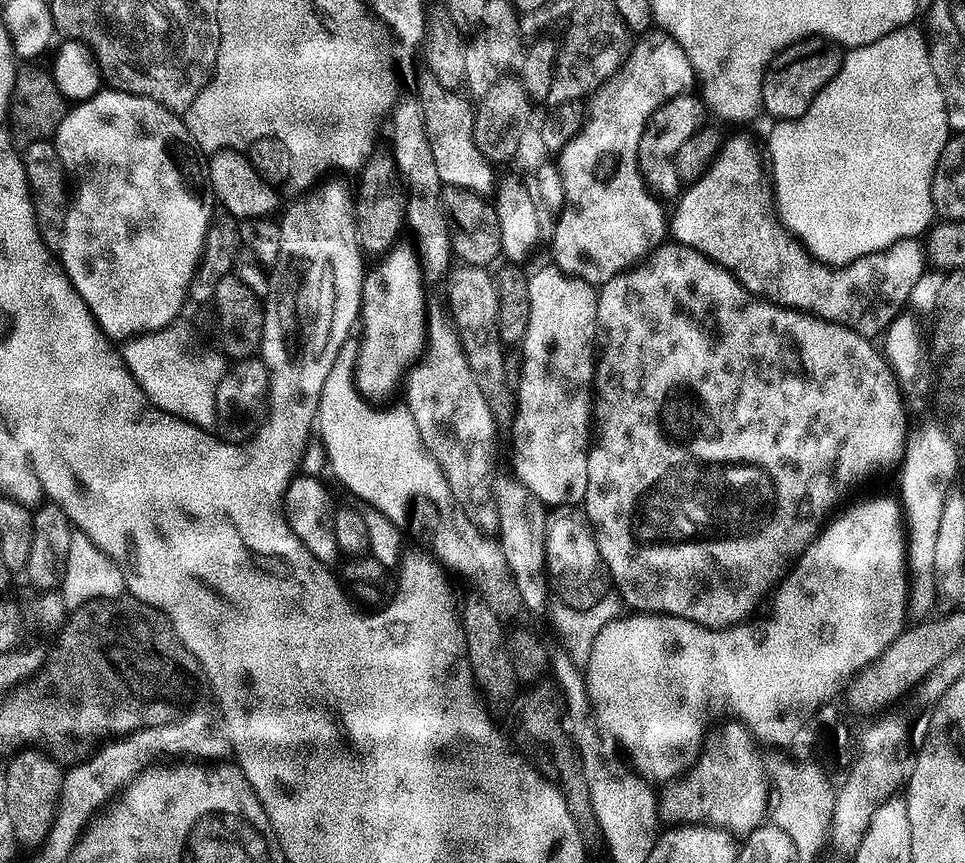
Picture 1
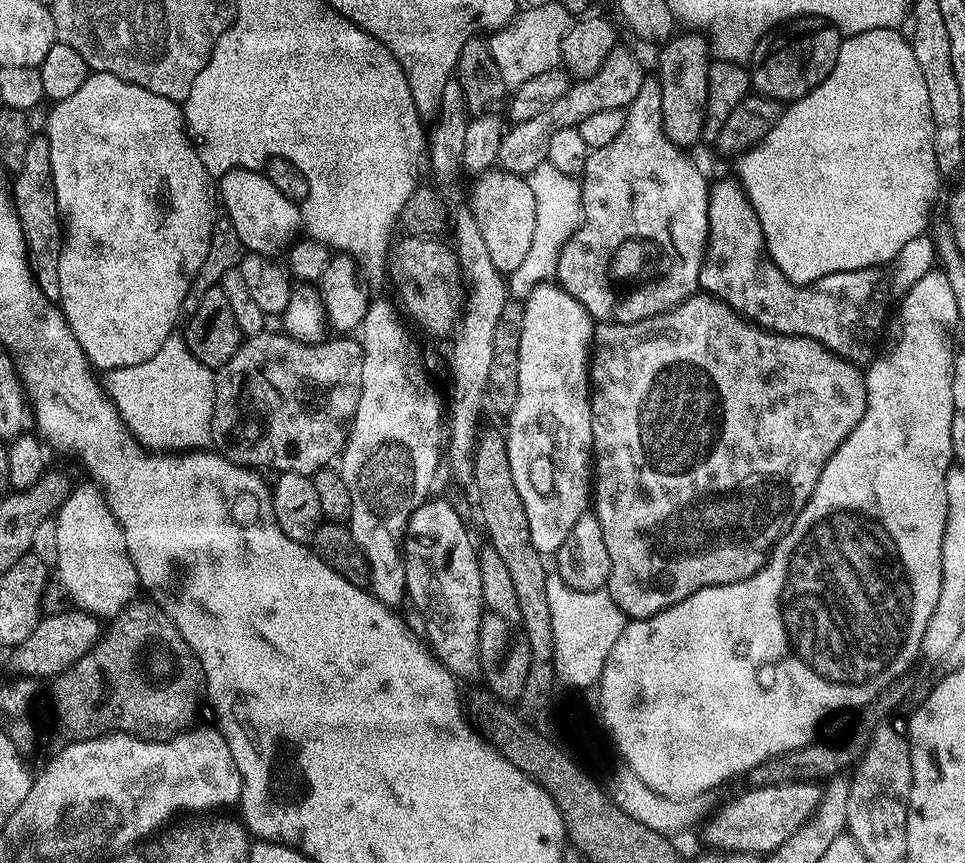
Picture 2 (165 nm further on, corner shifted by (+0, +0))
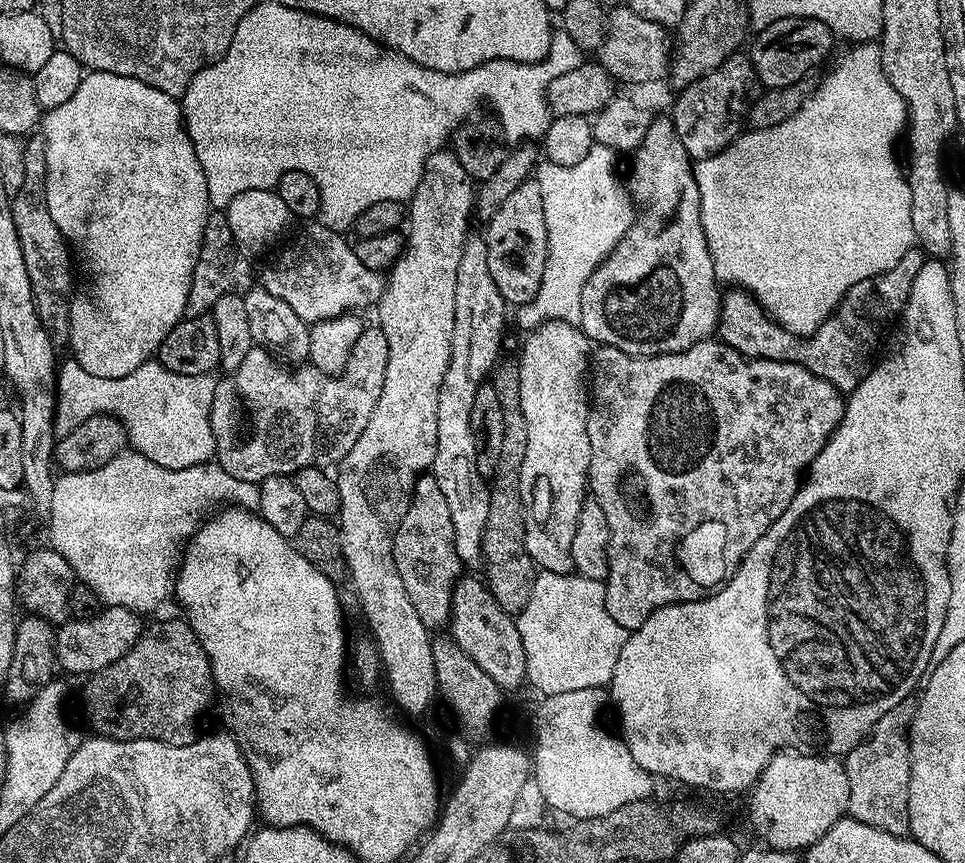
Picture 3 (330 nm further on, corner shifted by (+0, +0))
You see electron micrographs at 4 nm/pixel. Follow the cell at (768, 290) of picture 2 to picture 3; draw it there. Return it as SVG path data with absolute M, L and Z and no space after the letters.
M913 246L909 252L902 254L898 266L874 278L866 278L866 282L858 282L858 286L850 286L840 307L813 336L795 336L772 319L752 295L743 288L733 287L723 293L720 302L719 339L750 360L800 364L818 374L818 378L826 378L841 394L847 394L859 386L862 378L866 378L874 363L872 355L880 344L880 335L895 316L897 319L903 313L910 286L914 286L914 278L918 278L918 270L922 270L925 259L925 253Z

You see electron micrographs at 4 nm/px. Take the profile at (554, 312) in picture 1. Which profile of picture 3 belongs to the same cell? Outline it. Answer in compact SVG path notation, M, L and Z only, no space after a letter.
M549 320L539 328L531 329L525 336L528 337L524 340L524 349L520 352L518 367L520 405L522 414L526 414L526 458L522 461L520 475L520 500L524 504L526 550L530 550L530 558L536 563L537 569L567 576L573 571L572 547L574 530L578 526L578 514L589 491L590 388L586 383L586 373L590 368L590 341L577 325L567 324L564 320Z

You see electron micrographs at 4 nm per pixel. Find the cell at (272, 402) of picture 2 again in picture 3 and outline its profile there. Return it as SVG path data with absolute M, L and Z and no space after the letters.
M378 326L365 327L358 342L354 342L354 350L343 372L339 374L320 372L311 366L300 366L297 372L287 372L267 348L253 346L250 354L242 358L242 366L238 366L238 370L221 375L216 382L214 402L210 406L215 463L220 464L226 474L234 474L234 478L242 478L242 482L255 485L271 476L291 477L303 468L339 465L344 456L350 454L354 442L358 442L358 434L366 430L366 422L370 422L374 406L378 406L378 398L386 382L388 354L386 334L382 334Z

